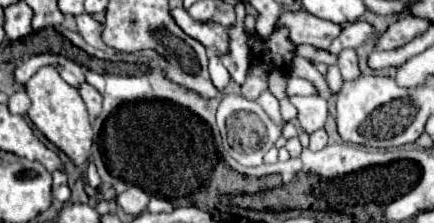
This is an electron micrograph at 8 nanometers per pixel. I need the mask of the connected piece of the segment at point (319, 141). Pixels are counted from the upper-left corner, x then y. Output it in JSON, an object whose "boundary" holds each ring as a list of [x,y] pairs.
{"boundary":[[[318,129],[318,131],[314,131],[314,133],[310,135],[310,149],[312,149],[312,151],[318,151],[318,149],[326,147],[326,143],[328,143],[328,135],[326,135],[324,129]]]}

